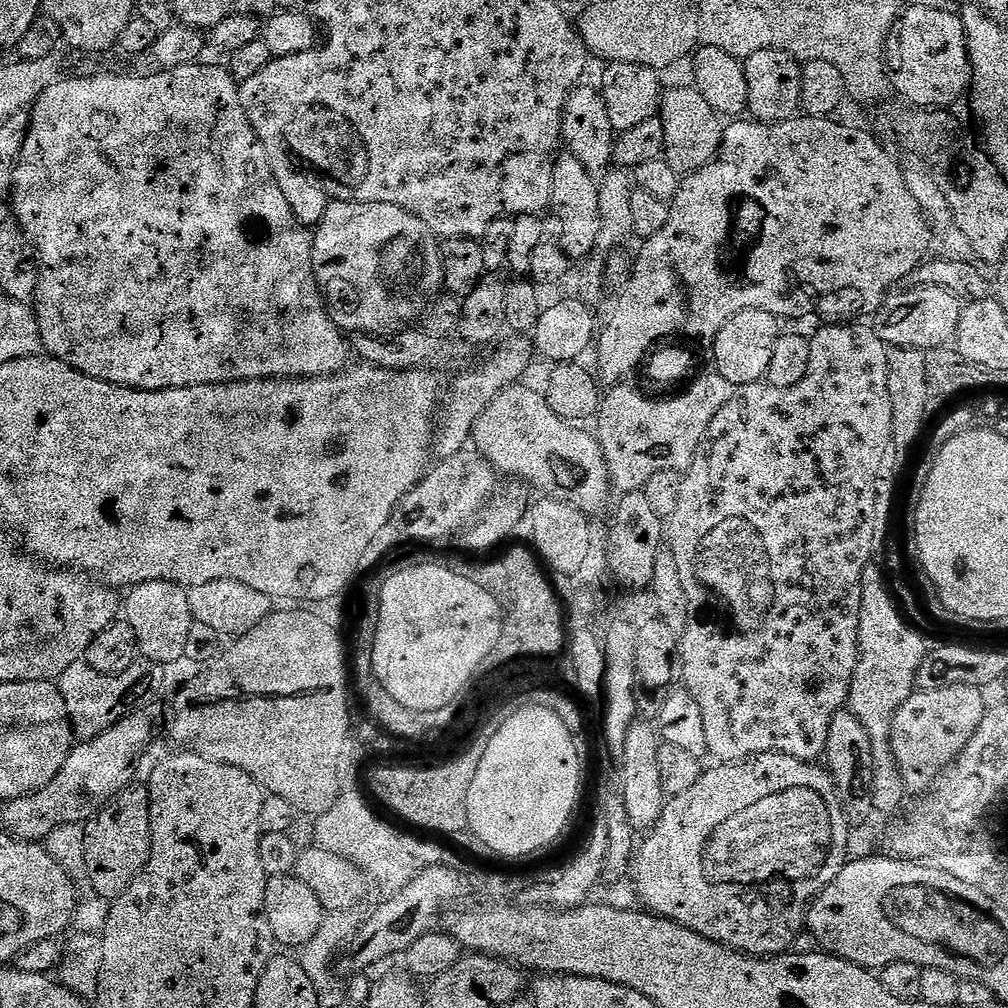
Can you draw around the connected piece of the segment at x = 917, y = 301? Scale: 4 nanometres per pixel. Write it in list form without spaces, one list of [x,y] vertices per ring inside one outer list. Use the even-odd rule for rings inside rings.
[[[905,287],[905,292],[897,291],[897,296],[889,295],[880,313],[876,316],[874,330],[885,345],[894,348],[943,348],[955,337],[960,321],[961,301],[953,294],[941,288]],[[892,296],[892,297],[891,297]]]

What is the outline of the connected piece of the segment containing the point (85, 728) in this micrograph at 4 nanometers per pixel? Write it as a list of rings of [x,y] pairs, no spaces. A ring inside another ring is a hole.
[[[143,658],[136,660],[130,670],[122,670],[122,674],[113,676],[98,674],[98,670],[94,670],[83,660],[74,662],[74,666],[66,666],[66,670],[62,670],[58,678],[58,687],[62,702],[66,702],[66,714],[68,721],[72,723],[73,737],[80,742],[98,738],[98,734],[110,730],[110,726],[149,703],[164,680],[164,672],[161,665]]]

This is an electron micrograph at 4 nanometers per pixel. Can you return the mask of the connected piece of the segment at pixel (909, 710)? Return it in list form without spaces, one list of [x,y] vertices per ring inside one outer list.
[[[950,686],[950,690],[929,692],[917,690],[898,710],[892,723],[892,749],[909,793],[927,793],[967,746],[985,714],[984,695],[981,689],[970,686]]]

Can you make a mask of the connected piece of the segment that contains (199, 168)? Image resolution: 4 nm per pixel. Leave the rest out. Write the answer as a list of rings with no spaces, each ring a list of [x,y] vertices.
[[[197,62],[178,66],[169,72],[160,72],[157,76],[135,74],[136,76],[84,76],[81,80],[62,78],[50,90],[46,90],[36,99],[30,109],[28,133],[22,146],[22,154],[18,166],[14,170],[12,183],[12,210],[14,219],[24,227],[32,243],[36,245],[36,254],[40,262],[40,281],[34,297],[34,311],[38,330],[42,334],[43,351],[56,360],[66,362],[74,370],[86,374],[90,378],[98,378],[102,382],[116,384],[119,388],[139,388],[141,392],[157,392],[167,388],[189,388],[199,384],[233,384],[236,380],[263,380],[265,378],[313,378],[315,376],[335,376],[349,367],[350,340],[331,318],[330,309],[320,295],[320,287],[314,278],[314,262],[312,261],[313,233],[290,210],[290,202],[286,202],[286,194],[278,186],[274,174],[270,170],[270,162],[266,158],[266,150],[256,136],[256,131],[244,113],[240,101],[240,84],[232,77],[227,67],[216,64]]]

